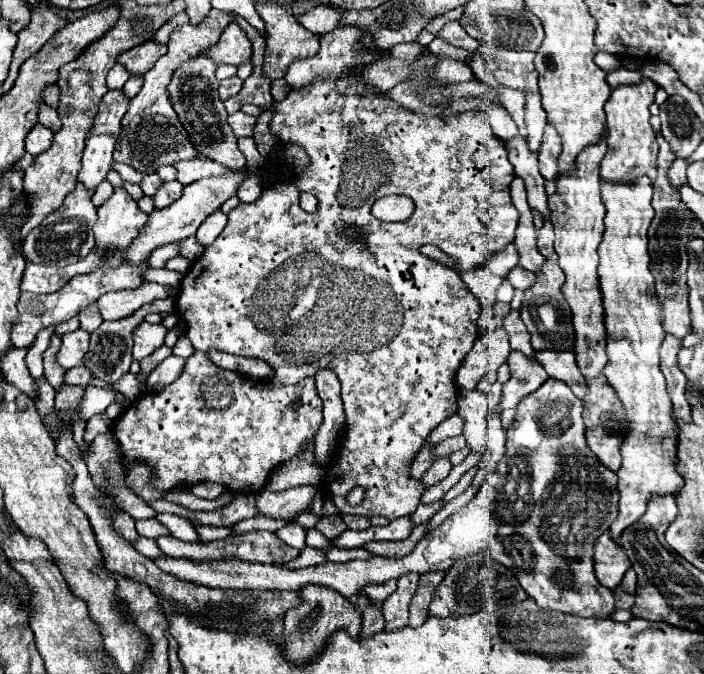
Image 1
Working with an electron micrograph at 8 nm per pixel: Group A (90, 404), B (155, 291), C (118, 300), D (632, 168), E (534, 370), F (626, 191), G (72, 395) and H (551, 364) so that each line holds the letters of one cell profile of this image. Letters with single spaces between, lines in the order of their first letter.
A
B C
D
E
F
G
H

